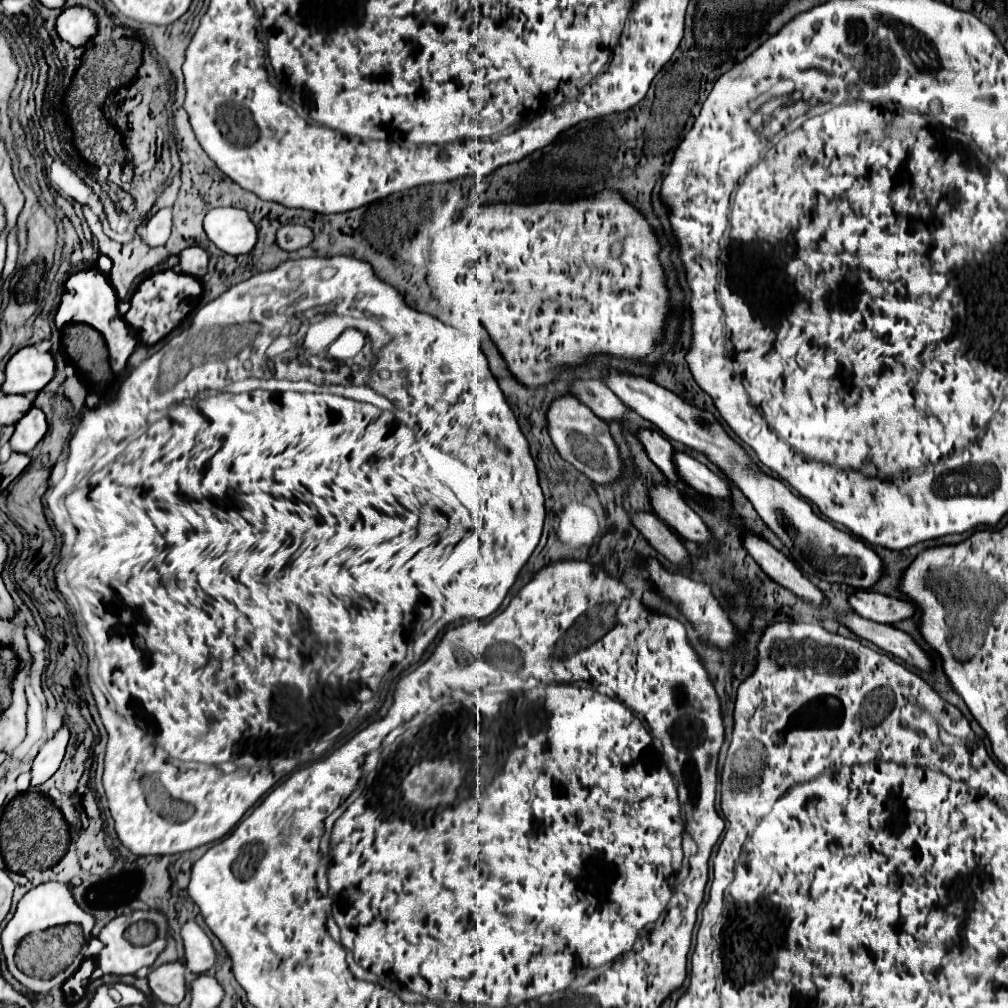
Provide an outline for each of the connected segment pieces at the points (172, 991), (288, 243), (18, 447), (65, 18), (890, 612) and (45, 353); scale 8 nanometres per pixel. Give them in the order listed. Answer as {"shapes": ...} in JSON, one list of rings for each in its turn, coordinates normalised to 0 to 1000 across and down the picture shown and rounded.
{"shapes":[[[[168,954],[152,960],[146,968],[150,984],[162,996],[178,996],[186,984],[184,958],[180,954]]],[[[285,222],[275,228],[275,244],[291,250],[301,244],[307,244],[311,240],[311,230],[305,224],[295,224],[295,222]]],[[[31,405],[17,421],[15,421],[15,429],[9,437],[11,446],[19,448],[19,450],[29,450],[35,440],[45,433],[47,429],[47,417],[45,411],[39,405]]],[[[82,6],[64,8],[55,20],[55,30],[63,42],[68,42],[70,46],[84,46],[96,32],[96,18]]],[[[850,585],[850,591],[842,591],[842,599],[852,611],[884,621],[908,609],[908,601],[902,595],[892,595],[864,585]]],[[[39,339],[15,349],[5,363],[3,391],[35,391],[55,369],[55,359],[49,351],[49,339]]]]}

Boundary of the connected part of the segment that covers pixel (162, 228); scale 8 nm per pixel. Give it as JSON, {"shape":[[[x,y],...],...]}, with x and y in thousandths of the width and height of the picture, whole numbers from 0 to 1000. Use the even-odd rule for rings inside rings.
{"shape":[[[168,206],[156,208],[140,226],[138,232],[140,232],[140,238],[148,244],[162,244],[170,232],[170,208]]]}

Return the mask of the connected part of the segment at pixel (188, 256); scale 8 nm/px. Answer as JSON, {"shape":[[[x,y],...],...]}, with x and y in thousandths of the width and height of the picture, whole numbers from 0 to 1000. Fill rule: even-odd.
{"shape":[[[189,244],[189,246],[184,246],[182,250],[178,250],[180,270],[188,272],[191,276],[201,276],[205,272],[205,260],[207,260],[207,252],[197,244]]]}

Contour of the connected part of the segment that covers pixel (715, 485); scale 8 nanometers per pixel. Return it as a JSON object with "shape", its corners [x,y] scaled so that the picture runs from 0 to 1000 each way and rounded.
{"shape":[[[670,448],[668,460],[672,460],[672,472],[676,472],[680,480],[688,482],[688,486],[703,490],[707,494],[721,494],[725,490],[719,476],[715,476],[711,470],[707,470],[701,462],[697,462],[693,456],[686,454],[684,450]]]}

